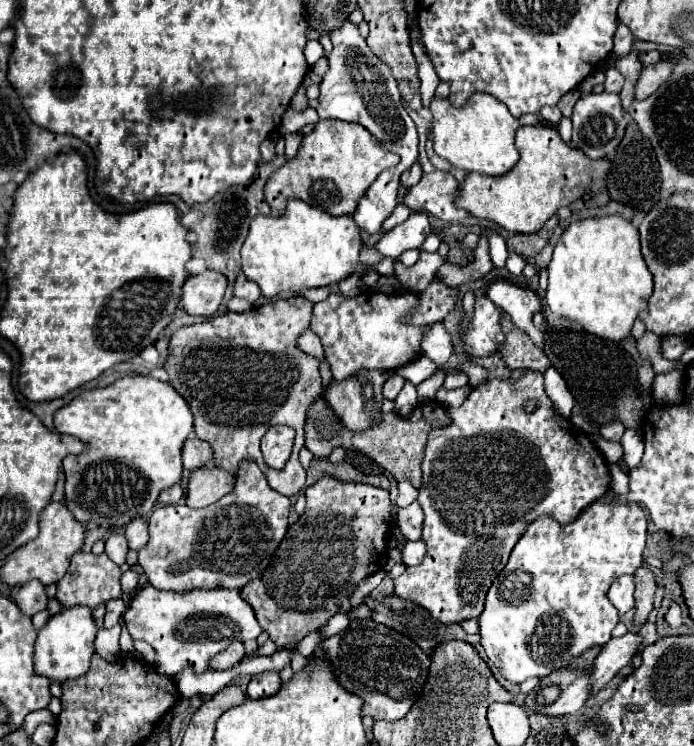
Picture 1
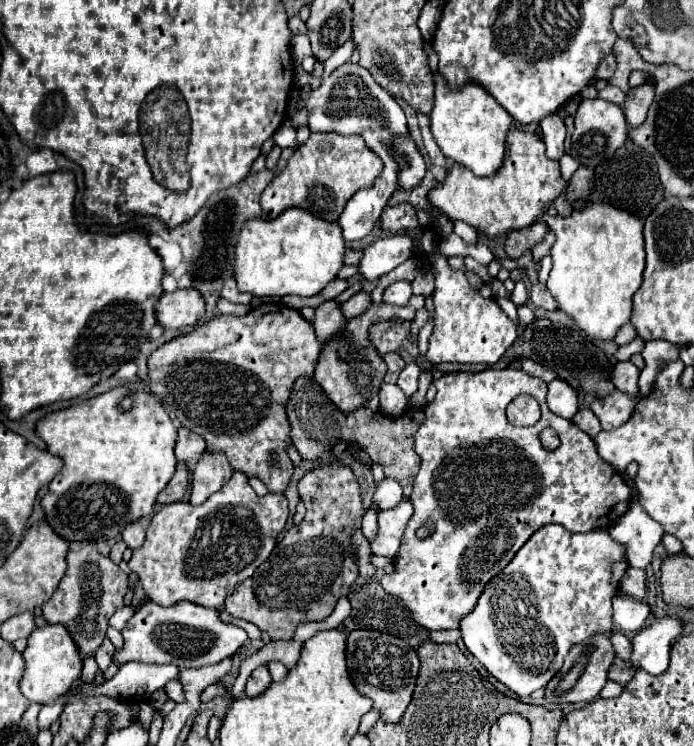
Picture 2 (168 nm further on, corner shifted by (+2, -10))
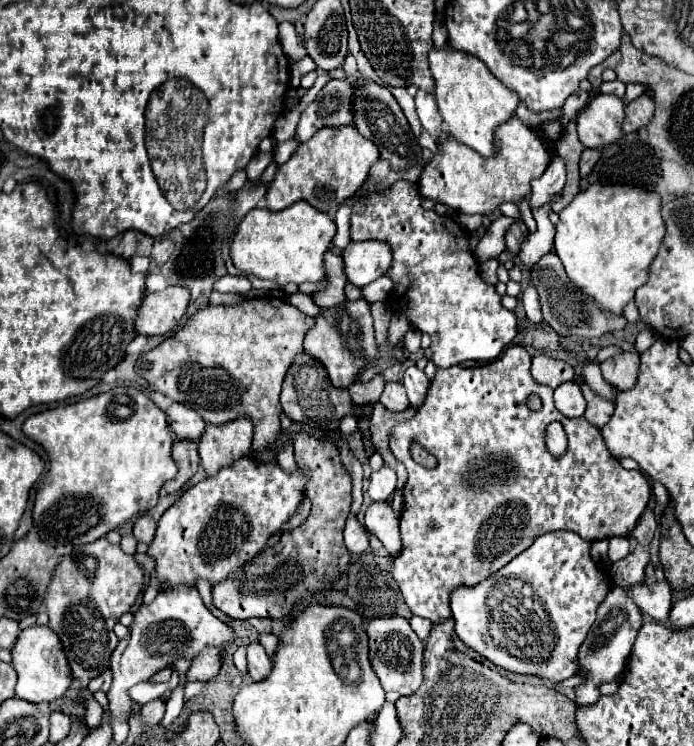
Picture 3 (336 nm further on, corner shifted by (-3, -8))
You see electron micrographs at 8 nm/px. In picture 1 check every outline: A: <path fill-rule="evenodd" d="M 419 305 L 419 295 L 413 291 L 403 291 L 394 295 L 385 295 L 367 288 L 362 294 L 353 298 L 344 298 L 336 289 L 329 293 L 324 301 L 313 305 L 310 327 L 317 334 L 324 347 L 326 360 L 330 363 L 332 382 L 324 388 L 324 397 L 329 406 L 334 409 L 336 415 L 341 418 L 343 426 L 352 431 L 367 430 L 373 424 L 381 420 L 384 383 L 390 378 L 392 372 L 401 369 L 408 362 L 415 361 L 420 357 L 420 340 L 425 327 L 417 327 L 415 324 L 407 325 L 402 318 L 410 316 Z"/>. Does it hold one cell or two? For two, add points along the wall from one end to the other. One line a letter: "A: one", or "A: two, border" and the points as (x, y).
A: two, border (391, 372), (377, 368), (361, 368), (342, 380), (333, 379)

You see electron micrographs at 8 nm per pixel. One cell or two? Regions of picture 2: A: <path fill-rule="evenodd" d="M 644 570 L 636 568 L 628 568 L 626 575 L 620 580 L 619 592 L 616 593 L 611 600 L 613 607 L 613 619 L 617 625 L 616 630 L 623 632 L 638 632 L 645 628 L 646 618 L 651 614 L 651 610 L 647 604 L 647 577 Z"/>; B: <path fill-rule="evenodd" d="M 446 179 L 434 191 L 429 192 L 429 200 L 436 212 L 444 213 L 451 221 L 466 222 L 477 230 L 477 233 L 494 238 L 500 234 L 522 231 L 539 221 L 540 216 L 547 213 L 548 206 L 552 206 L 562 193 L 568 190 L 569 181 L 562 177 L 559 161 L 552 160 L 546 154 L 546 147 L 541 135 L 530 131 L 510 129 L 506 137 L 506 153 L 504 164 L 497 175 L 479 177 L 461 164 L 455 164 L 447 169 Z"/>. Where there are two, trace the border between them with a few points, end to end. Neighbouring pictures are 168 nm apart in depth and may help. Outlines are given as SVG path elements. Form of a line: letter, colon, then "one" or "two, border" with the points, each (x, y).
A: two, border (619, 591), (623, 591), (637, 601), (645, 601)
B: one

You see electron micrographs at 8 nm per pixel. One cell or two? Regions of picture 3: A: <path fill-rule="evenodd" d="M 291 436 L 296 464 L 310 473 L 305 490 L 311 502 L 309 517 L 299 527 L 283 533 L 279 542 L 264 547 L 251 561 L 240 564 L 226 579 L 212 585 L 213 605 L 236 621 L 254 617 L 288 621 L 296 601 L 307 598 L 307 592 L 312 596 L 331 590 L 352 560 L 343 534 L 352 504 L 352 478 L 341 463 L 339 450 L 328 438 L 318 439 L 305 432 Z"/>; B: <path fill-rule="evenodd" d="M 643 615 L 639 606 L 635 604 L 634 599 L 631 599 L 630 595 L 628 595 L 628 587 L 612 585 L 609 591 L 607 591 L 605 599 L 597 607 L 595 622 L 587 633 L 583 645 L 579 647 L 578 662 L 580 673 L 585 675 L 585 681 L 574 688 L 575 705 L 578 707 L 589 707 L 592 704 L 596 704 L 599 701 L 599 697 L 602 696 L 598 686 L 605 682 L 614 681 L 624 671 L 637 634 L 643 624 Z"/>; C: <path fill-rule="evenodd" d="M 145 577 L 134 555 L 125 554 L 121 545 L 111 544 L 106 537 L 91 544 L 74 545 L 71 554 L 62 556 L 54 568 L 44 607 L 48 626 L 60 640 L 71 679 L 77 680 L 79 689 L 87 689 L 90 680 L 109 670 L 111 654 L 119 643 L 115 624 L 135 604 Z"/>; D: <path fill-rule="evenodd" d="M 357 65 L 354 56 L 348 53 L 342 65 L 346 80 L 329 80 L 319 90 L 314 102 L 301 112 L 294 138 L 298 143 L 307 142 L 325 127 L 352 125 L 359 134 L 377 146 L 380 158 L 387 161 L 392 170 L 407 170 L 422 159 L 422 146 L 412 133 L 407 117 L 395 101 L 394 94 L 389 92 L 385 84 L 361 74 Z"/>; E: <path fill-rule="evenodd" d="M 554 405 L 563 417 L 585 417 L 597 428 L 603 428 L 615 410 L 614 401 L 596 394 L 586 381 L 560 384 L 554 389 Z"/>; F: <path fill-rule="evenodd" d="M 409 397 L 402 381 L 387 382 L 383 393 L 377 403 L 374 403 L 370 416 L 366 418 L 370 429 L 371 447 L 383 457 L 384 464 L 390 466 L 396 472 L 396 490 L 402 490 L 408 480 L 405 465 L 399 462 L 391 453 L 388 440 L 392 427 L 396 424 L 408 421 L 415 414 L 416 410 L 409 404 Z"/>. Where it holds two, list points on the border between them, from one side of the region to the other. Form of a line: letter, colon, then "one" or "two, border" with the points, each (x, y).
A: one
B: one
C: one
D: two, border (345, 80), (352, 87), (350, 105), (352, 124)
E: two, border (578, 383), (578, 388), (585, 401), (584, 416)
F: two, border (377, 401), (391, 411), (402, 411), (411, 407)

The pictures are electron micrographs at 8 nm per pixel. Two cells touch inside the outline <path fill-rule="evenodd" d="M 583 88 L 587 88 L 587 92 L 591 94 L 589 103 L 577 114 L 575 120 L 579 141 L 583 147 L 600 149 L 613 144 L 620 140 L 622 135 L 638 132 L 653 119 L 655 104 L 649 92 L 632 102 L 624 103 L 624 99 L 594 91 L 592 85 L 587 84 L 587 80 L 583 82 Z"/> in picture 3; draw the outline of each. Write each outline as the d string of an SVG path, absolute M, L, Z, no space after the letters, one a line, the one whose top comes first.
M587 80L583 82L591 97L576 117L579 141L586 148L600 149L622 137L621 124L625 118L624 99L594 91Z
M646 92L636 100L626 103L624 111L625 118L621 124L622 135L638 132L653 119L655 104L652 95Z

